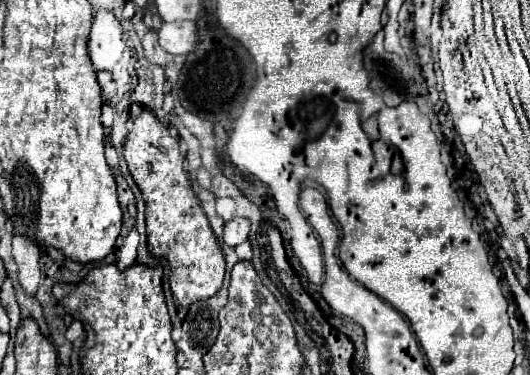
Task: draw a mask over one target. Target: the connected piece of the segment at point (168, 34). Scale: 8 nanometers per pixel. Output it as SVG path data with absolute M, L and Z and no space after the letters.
M195 21L163 23L159 29L159 45L171 55L189 55L197 43Z

